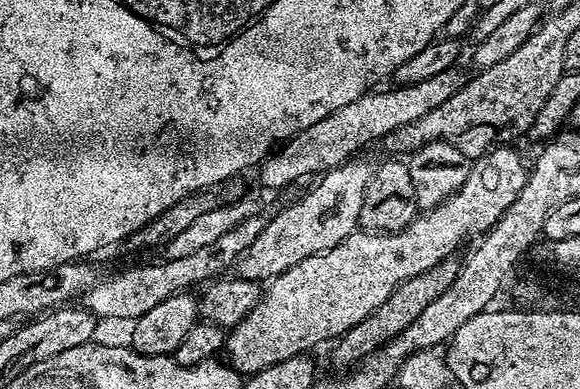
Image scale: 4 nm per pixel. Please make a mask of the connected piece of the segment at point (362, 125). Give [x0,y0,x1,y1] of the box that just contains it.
[258,67,469,189]

